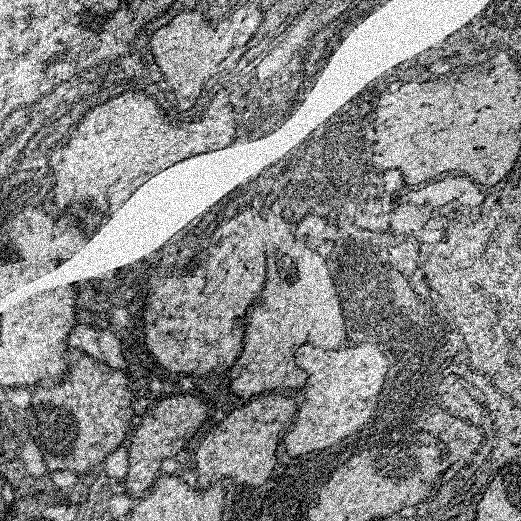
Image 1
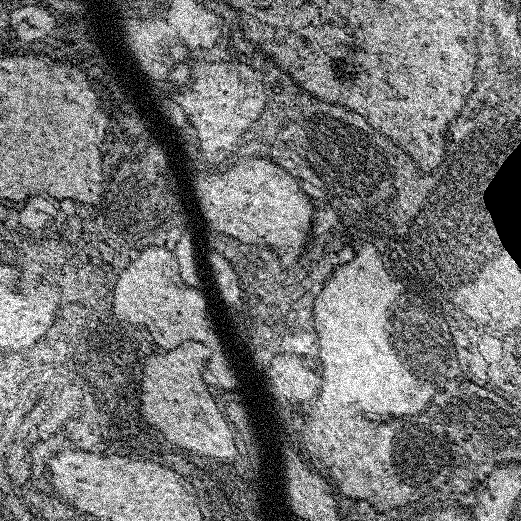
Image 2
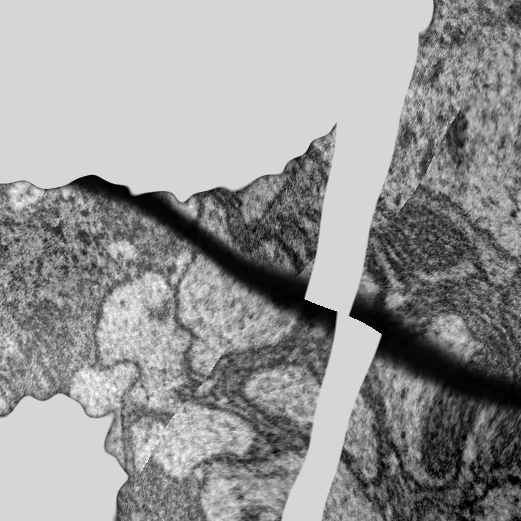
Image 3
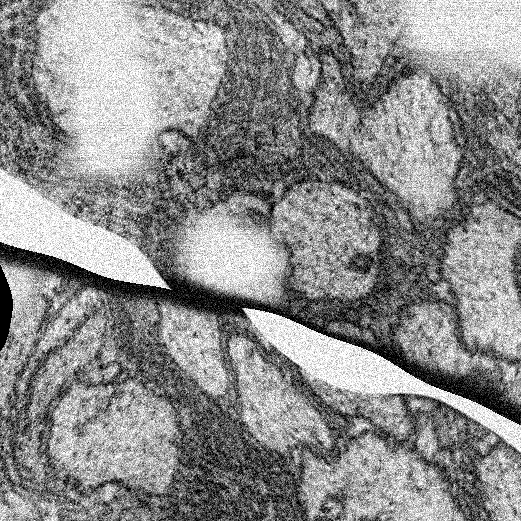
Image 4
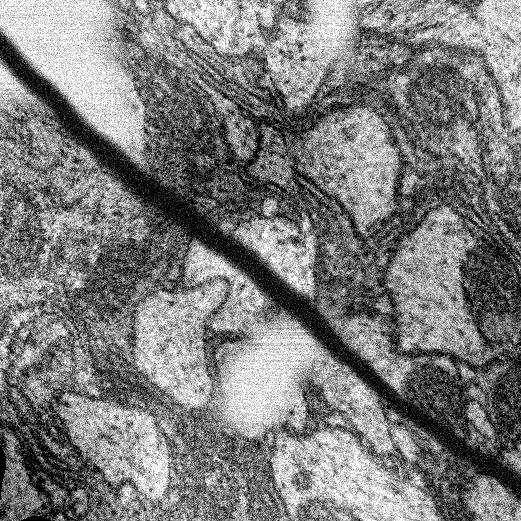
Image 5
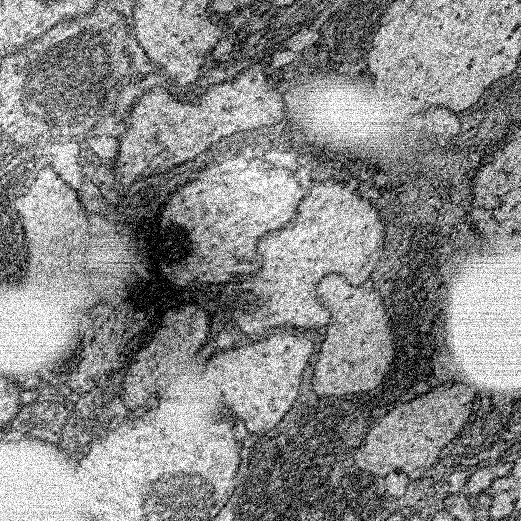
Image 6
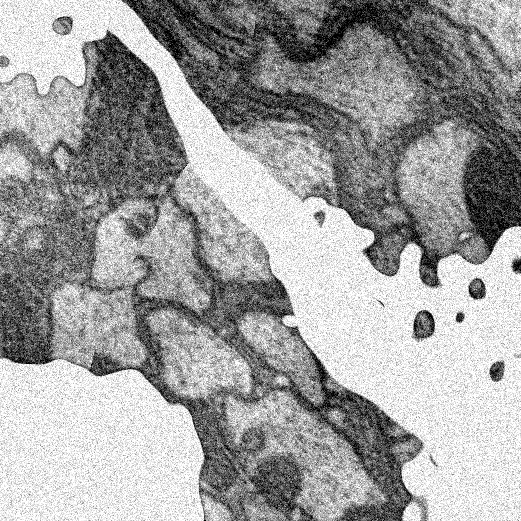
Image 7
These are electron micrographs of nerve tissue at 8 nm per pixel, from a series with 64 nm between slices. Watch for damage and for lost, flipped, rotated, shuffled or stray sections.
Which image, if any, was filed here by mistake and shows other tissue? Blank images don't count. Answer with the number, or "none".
none

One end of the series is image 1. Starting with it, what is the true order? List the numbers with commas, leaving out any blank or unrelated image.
1, 7, 4, 5, 3, 2, 6

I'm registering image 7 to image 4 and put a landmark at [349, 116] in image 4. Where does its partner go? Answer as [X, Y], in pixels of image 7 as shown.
[288, 69]

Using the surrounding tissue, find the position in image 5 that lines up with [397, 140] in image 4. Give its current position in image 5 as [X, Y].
[336, 153]

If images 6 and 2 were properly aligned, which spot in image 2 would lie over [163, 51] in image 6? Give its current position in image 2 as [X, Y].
[241, 124]

